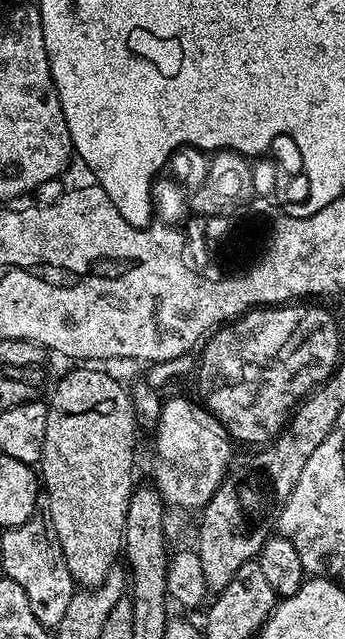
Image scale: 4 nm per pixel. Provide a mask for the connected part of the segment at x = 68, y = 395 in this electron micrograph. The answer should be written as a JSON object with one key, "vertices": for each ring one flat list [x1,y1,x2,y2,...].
{"vertices":[[82,365,74,367,76,369,68,372,56,385,51,399,47,400,47,417,45,442,42,447,42,455,40,456,40,464,38,471,44,488,46,501,48,497,48,513,46,512,49,524,52,528,53,536,60,545,63,558,66,559,67,570,70,571,71,577,75,579,77,586,81,588,92,588,100,586,109,575,109,571,117,566,117,557,123,552,124,528,126,527,126,507,130,503,130,495,134,488,132,482,132,452,136,449,136,433,138,434,138,426,136,423,136,409,132,406,132,397,124,390,123,385,112,376,104,371,100,371,98,367]]}

